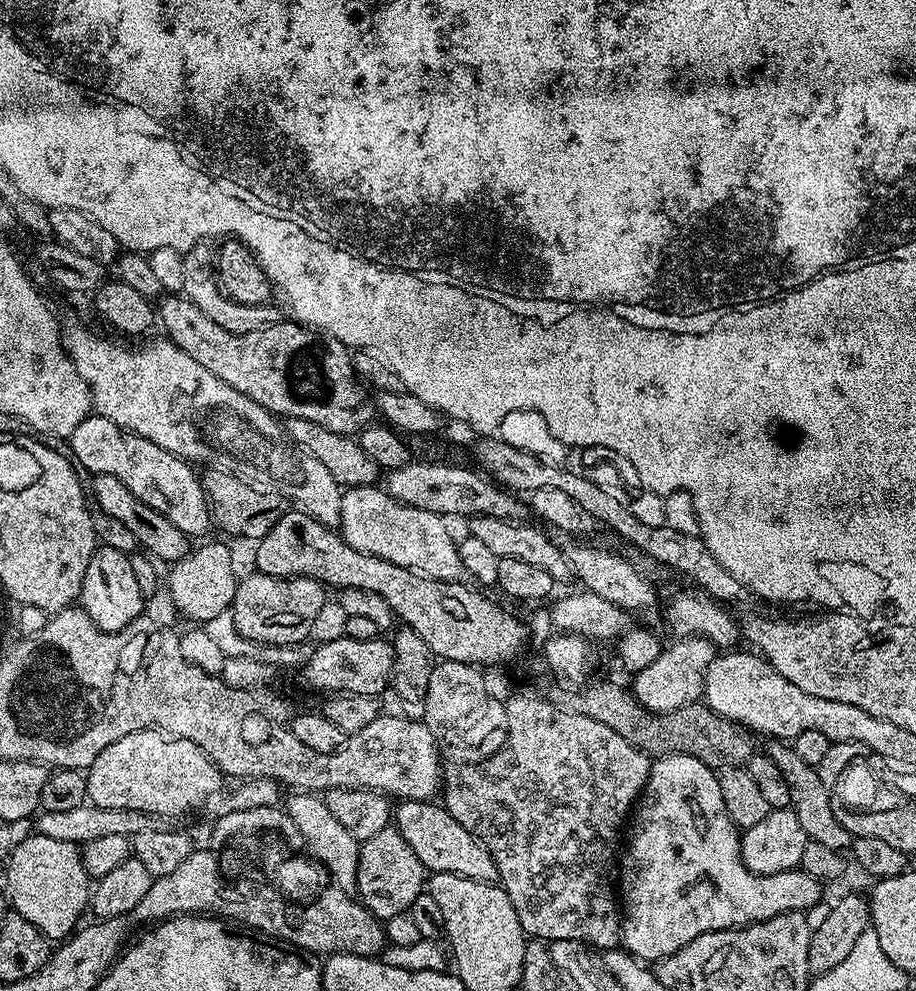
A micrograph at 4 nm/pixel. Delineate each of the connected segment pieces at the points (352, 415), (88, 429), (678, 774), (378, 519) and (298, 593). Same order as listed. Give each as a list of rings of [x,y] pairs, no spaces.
[[[183,294],[165,295],[160,302],[161,304],[158,304],[158,324],[159,327],[164,327],[163,335],[167,339],[173,340],[182,350],[186,350],[186,354],[190,354],[190,358],[194,358],[194,362],[199,362],[200,365],[206,366],[206,370],[210,370],[210,374],[214,374],[214,378],[226,382],[226,386],[234,386],[234,390],[246,394],[246,398],[258,402],[267,412],[271,412],[280,418],[306,418],[306,422],[314,422],[326,430],[334,430],[335,432],[345,434],[359,433],[360,429],[366,428],[373,423],[374,404],[370,396],[368,400],[367,394],[364,393],[365,385],[358,379],[353,353],[345,344],[338,342],[334,337],[317,334],[313,329],[295,322],[281,322],[269,328],[254,330],[254,334],[230,334],[230,330],[222,330],[222,326],[218,326],[218,322],[213,322],[212,319],[206,318],[206,314],[202,314],[202,310],[198,310],[198,306],[194,306],[194,302],[190,302],[187,296]]]
[[[90,414],[78,422],[66,444],[72,447],[71,459],[81,469],[84,467],[88,474],[97,476],[114,474],[114,478],[118,478],[118,482],[122,482],[142,502],[170,518],[182,534],[196,538],[206,535],[208,527],[213,527],[212,509],[208,506],[204,485],[197,469],[189,461],[162,450],[162,446],[118,427],[110,422],[110,418],[99,414]]]
[[[661,756],[653,759],[652,769],[648,775],[644,791],[638,801],[638,811],[635,813],[635,816],[630,824],[630,832],[632,828],[632,849],[629,850],[628,856],[621,855],[618,860],[618,896],[622,901],[623,947],[641,962],[659,962],[665,960],[670,954],[682,950],[682,946],[686,946],[686,942],[694,942],[694,938],[698,938],[698,934],[717,932],[718,930],[726,930],[727,928],[742,928],[746,924],[757,924],[766,918],[774,918],[783,912],[807,913],[809,911],[808,908],[814,907],[820,900],[821,881],[815,880],[810,874],[793,870],[791,872],[779,872],[778,874],[759,876],[756,872],[751,872],[744,865],[744,859],[740,856],[741,833],[726,810],[726,802],[722,802],[722,786],[720,785],[719,775],[702,762],[698,762],[698,758],[690,758],[689,756]]]
[[[381,487],[349,488],[344,492],[339,531],[344,541],[354,550],[394,562],[406,570],[420,576],[429,576],[431,580],[460,582],[466,573],[462,566],[460,549],[457,541],[452,541],[448,533],[445,517],[430,510],[418,510],[406,506],[389,496]]]
[[[254,571],[236,585],[230,609],[238,634],[256,646],[300,646],[324,612],[325,585],[305,576],[271,576]]]

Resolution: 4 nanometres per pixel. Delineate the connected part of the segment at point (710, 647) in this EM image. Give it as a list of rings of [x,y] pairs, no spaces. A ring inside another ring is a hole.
[[[685,636],[671,641],[673,644],[661,647],[658,658],[646,666],[646,670],[635,673],[630,691],[647,712],[669,712],[687,704],[695,704],[703,697],[704,679],[710,662],[718,654],[715,644],[701,636]]]

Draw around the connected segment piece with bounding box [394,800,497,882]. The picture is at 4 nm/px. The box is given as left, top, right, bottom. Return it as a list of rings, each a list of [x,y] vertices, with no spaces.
[[[406,800],[394,808],[394,826],[410,842],[410,850],[418,854],[429,873],[449,872],[455,876],[465,876],[471,880],[492,882],[497,879],[494,858],[475,840],[439,803],[426,800]]]

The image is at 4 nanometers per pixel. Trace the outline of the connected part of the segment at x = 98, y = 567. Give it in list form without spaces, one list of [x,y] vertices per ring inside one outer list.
[[[103,546],[97,547],[96,552],[90,558],[90,566],[86,566],[86,578],[82,578],[82,590],[78,604],[94,622],[94,626],[98,626],[104,632],[120,632],[126,626],[130,626],[130,622],[141,619],[143,612],[140,611],[146,604],[146,598],[142,590],[138,590],[138,578],[134,578],[129,553]]]

